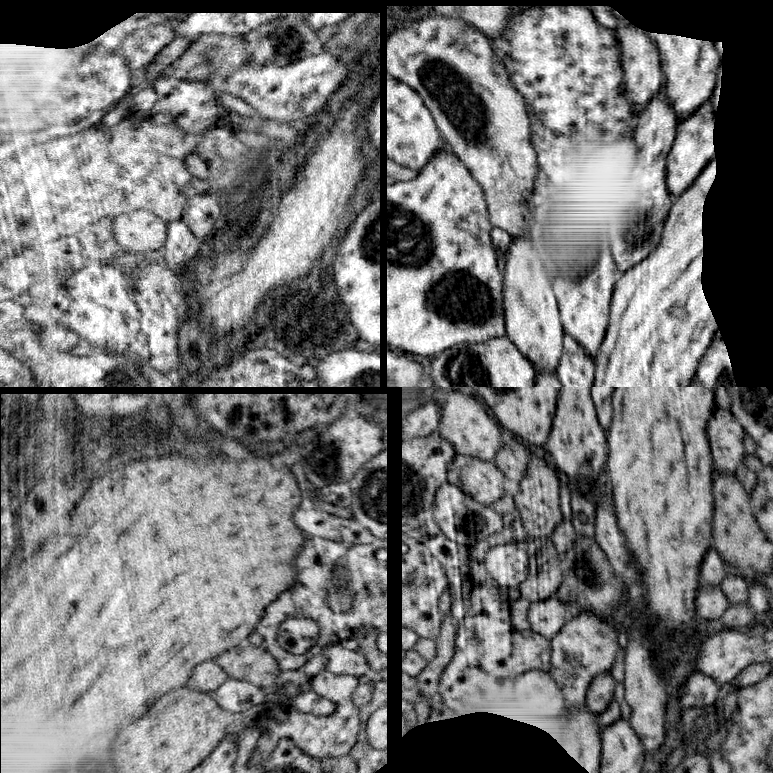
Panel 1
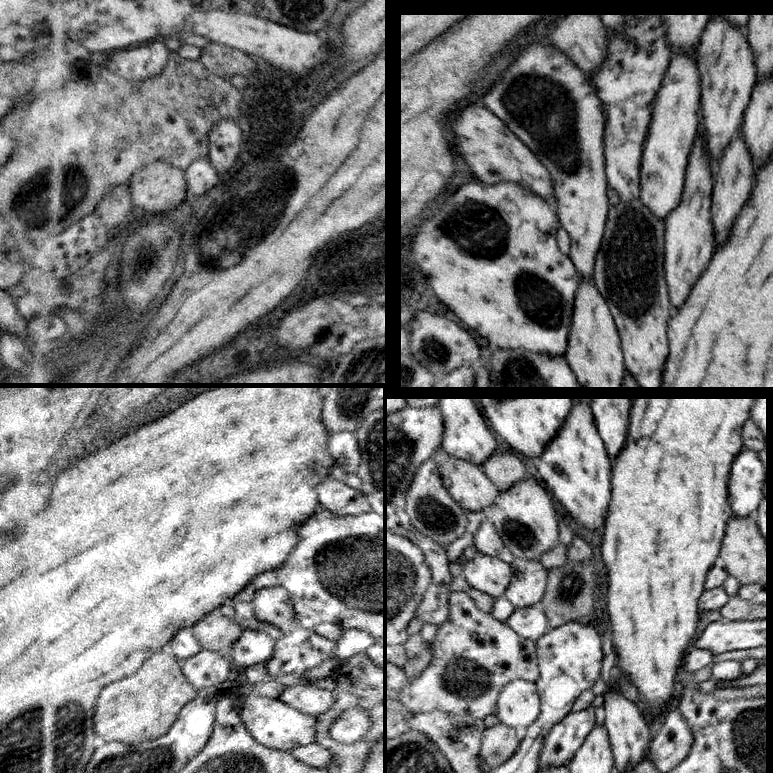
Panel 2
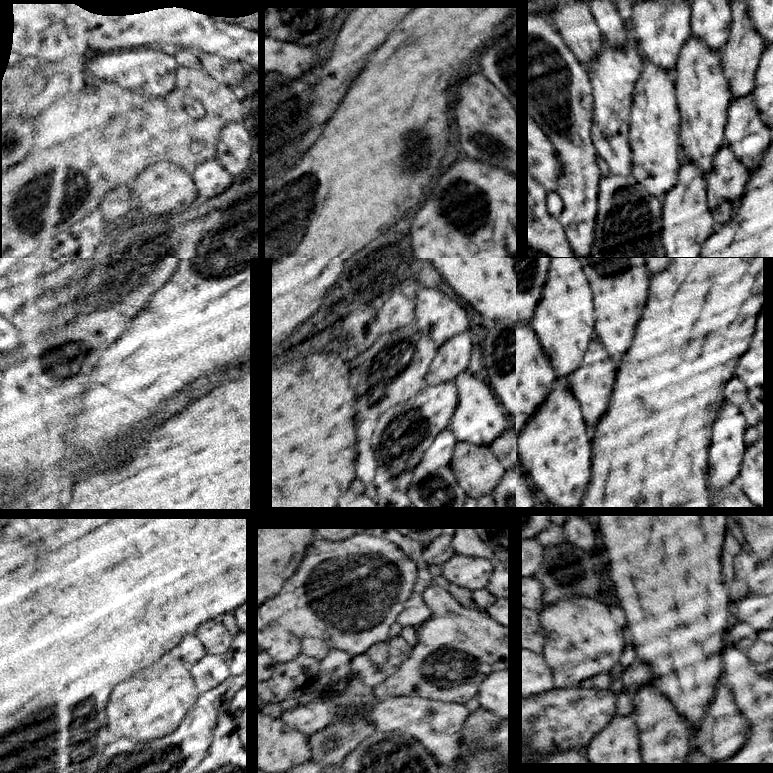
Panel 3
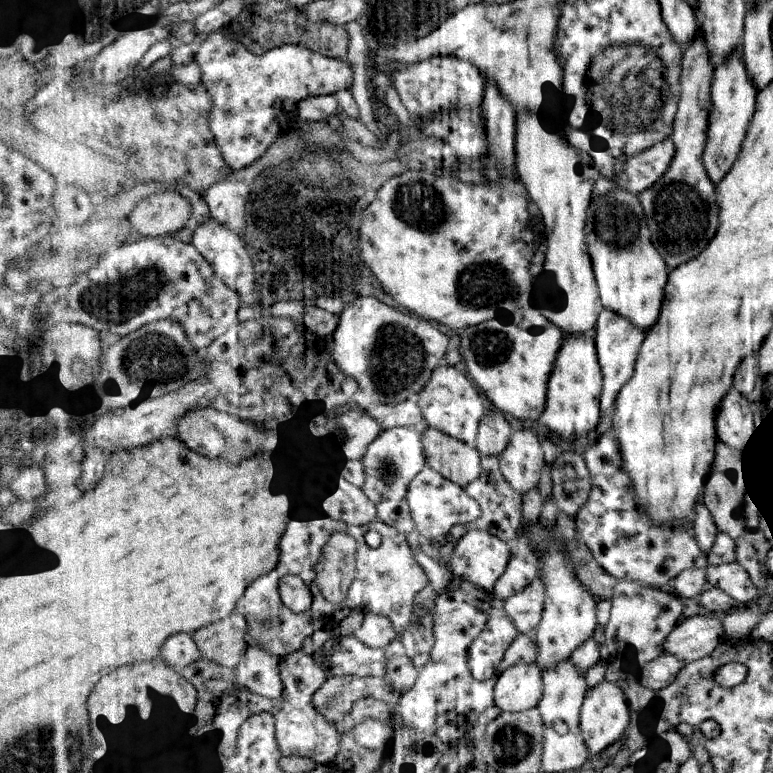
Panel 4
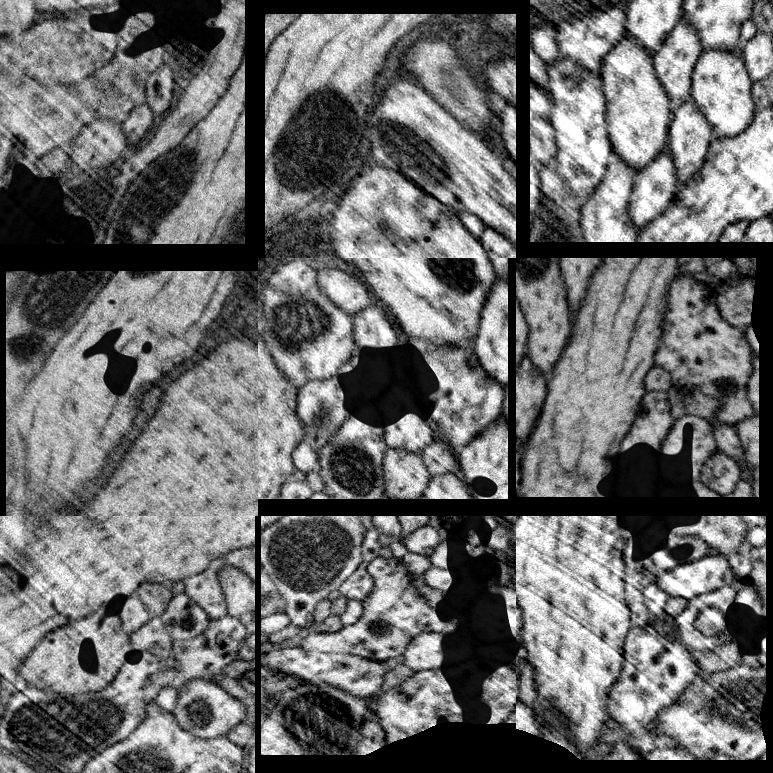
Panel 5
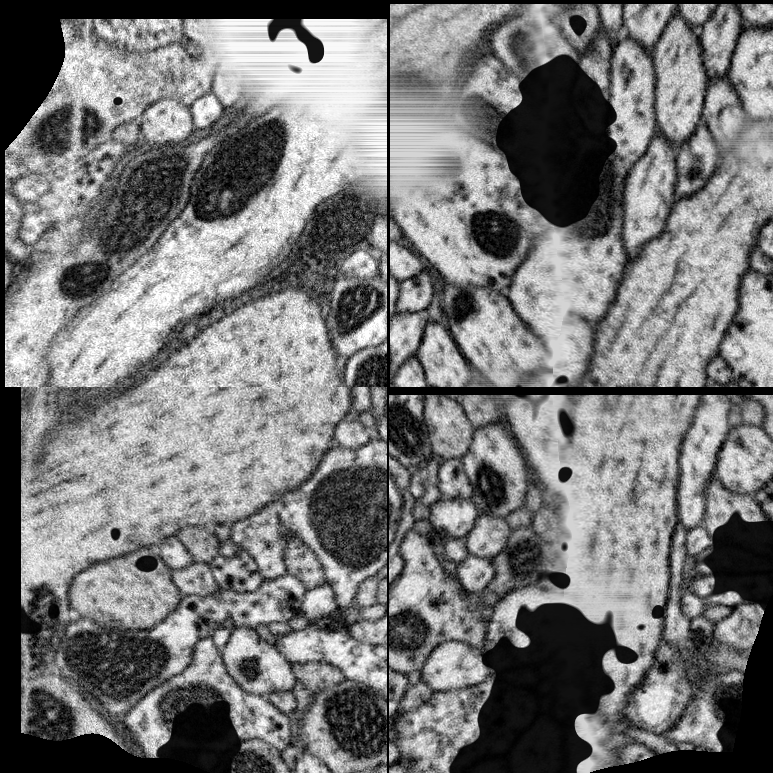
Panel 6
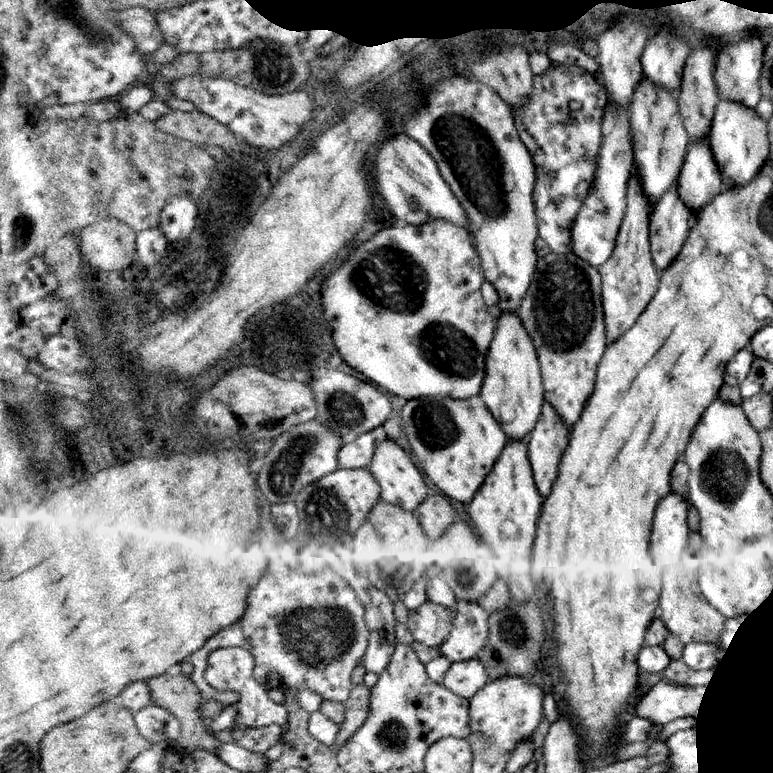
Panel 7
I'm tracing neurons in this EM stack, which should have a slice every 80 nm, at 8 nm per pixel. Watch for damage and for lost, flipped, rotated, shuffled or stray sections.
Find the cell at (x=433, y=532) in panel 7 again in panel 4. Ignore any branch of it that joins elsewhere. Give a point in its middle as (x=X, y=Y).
(x=494, y=433)

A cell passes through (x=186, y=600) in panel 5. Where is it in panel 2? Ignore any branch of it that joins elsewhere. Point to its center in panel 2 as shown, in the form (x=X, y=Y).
(x=256, y=648)

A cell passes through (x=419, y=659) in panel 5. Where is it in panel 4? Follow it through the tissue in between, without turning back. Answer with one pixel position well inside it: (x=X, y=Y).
(x=519, y=690)

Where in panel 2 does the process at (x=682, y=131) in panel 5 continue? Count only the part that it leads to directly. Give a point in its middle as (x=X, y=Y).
(x=765, y=122)

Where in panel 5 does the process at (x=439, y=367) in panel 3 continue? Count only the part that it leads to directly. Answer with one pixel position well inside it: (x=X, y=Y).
(x=374, y=333)

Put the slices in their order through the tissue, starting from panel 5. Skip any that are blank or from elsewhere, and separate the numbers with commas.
5, 6, 3, 2, 7, 1, 4

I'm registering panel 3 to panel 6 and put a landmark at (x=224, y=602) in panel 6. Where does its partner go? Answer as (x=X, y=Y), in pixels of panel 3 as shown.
(x=236, y=685)

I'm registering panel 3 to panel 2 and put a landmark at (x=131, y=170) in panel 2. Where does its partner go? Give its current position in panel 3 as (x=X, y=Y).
(x=138, y=177)

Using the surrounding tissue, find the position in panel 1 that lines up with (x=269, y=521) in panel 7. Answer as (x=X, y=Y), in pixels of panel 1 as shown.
(x=323, y=497)

